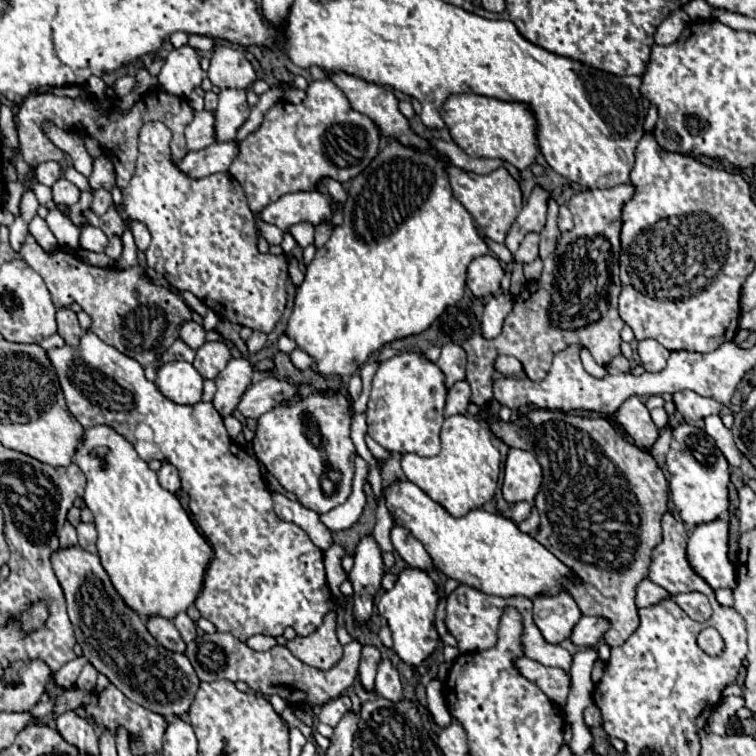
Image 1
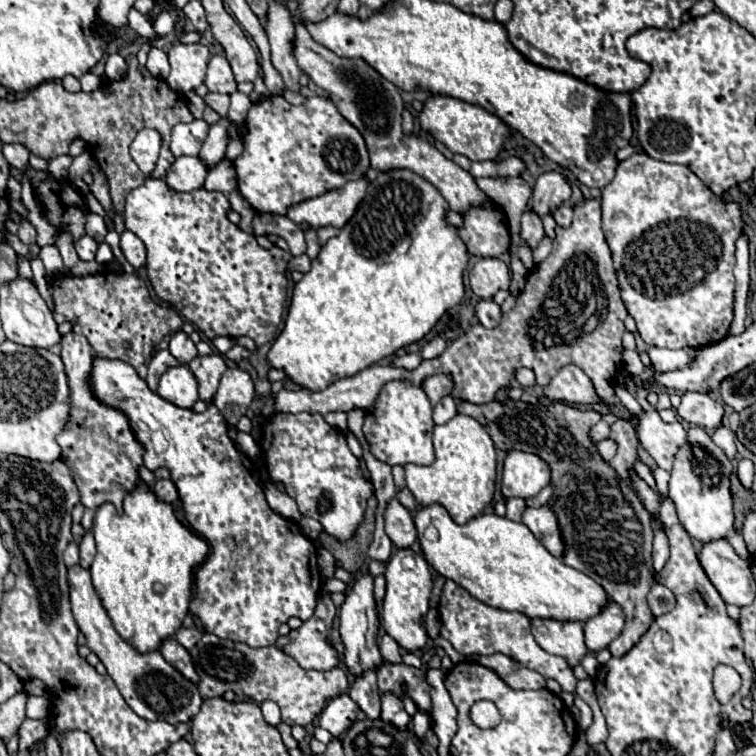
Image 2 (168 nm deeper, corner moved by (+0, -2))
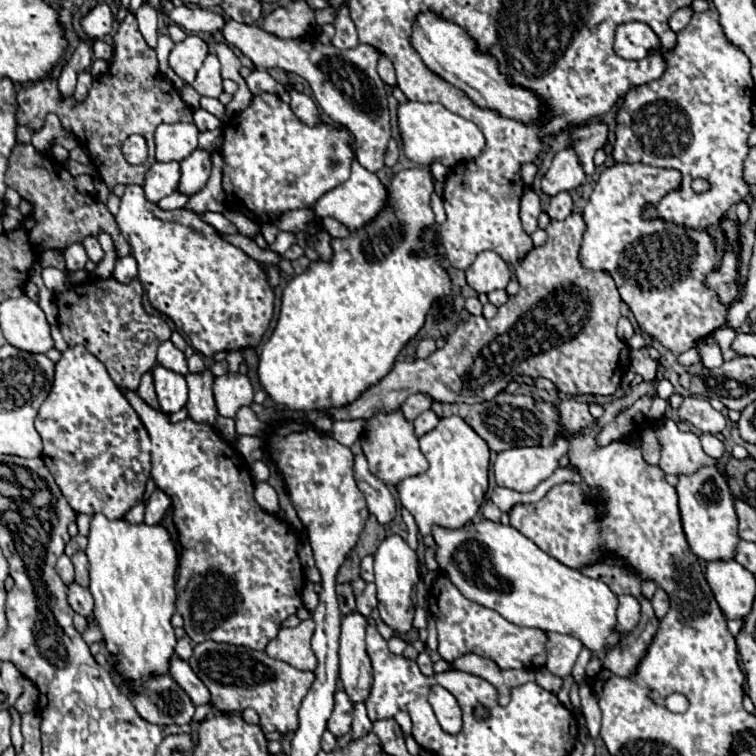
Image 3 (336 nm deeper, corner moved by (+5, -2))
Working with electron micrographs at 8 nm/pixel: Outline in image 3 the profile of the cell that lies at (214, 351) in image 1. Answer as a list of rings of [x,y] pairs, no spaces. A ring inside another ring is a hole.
[[[204,371],[200,375],[186,375],[188,381],[188,417],[198,423],[208,423],[212,427],[218,416],[215,405],[212,385],[214,377],[210,371]]]

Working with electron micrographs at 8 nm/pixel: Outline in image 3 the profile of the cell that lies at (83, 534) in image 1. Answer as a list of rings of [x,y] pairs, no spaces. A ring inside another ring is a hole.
[[[76,553],[72,557],[72,563],[74,563],[74,569],[76,569],[76,583],[80,583],[82,587],[88,587],[90,577],[88,577],[88,559],[86,559],[86,553]]]

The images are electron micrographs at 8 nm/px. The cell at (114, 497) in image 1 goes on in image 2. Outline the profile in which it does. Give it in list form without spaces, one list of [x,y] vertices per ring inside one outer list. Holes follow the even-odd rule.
[[[139,481],[133,491],[125,495],[123,501],[123,515],[117,513],[113,503],[103,503],[95,511],[95,525],[93,535],[97,543],[97,555],[91,563],[93,585],[115,625],[119,635],[133,643],[139,651],[153,651],[161,645],[163,639],[173,637],[175,631],[181,627],[183,617],[189,611],[191,589],[195,569],[207,559],[209,545],[187,529],[173,513],[173,507],[161,499],[157,499],[155,491],[145,483]]]

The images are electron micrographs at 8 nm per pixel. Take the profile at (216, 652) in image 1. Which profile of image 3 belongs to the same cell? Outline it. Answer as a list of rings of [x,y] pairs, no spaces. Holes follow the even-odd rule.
[[[214,641],[196,645],[188,663],[198,679],[210,689],[212,705],[218,711],[240,713],[242,709],[250,707],[258,713],[258,725],[264,733],[294,733],[298,729],[298,709],[314,681],[312,671],[298,671],[284,661],[268,657],[262,651]]]

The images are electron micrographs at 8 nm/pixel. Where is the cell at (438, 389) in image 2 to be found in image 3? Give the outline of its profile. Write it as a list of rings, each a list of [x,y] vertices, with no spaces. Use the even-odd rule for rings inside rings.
[[[416,393],[416,395],[410,395],[410,397],[404,401],[404,405],[400,407],[400,411],[402,411],[404,419],[414,421],[420,413],[428,411],[428,409],[430,409],[430,405],[432,405],[432,399],[430,399],[428,395]]]

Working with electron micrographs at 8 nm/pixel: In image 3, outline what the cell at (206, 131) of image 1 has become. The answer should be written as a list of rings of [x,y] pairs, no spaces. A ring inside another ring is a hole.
[[[194,123],[160,125],[154,133],[156,161],[182,161],[198,145],[198,129]]]

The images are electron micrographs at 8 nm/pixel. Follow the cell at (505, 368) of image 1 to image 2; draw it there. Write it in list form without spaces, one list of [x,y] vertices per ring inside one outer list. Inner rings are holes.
[[[525,367],[515,371],[515,379],[519,381],[521,387],[533,387],[535,385],[535,373],[531,369],[525,369]]]

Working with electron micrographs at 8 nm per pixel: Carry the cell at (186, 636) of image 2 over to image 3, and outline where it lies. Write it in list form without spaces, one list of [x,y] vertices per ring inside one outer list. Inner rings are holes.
[[[190,637],[178,639],[178,645],[176,645],[176,655],[178,655],[180,659],[188,661],[188,659],[190,659],[190,655],[192,655],[192,651],[194,651],[194,641],[192,641]]]

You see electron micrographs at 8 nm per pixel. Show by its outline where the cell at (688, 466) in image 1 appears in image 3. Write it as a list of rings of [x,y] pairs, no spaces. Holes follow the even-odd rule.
[[[704,467],[694,475],[680,475],[676,485],[680,493],[680,515],[686,539],[696,557],[704,561],[730,561],[736,555],[738,517],[734,511],[734,497],[728,489],[726,477],[716,467]]]

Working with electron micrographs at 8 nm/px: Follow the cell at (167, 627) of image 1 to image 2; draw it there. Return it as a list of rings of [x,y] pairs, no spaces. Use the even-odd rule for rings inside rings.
[[[165,639],[159,647],[161,655],[165,657],[167,663],[171,663],[175,669],[179,669],[187,679],[191,679],[193,683],[197,683],[197,673],[193,669],[191,663],[191,655],[185,651],[185,647],[181,647],[181,643],[177,643],[175,639]]]

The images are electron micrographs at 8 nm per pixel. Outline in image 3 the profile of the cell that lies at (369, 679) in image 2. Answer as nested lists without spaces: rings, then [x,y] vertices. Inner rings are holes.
[[[356,703],[354,705],[354,723],[352,723],[352,739],[360,739],[364,735],[368,735],[368,731],[372,731],[372,721],[366,715],[366,707],[364,703]]]

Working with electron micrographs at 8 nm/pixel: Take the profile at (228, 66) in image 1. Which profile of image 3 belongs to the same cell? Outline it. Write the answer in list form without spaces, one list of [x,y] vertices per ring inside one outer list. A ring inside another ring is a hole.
[[[210,53],[204,59],[204,65],[200,67],[196,79],[190,83],[194,91],[206,97],[218,97],[222,93],[222,77],[220,77],[220,61],[214,53]]]

